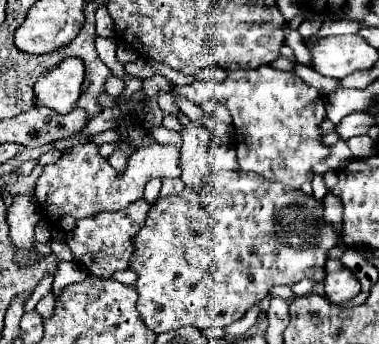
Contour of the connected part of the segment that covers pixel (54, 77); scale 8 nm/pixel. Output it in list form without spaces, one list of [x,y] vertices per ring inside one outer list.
[[[65,58],[53,70],[47,70],[33,90],[39,104],[59,112],[71,112],[81,96],[83,80],[85,80],[83,60]]]

